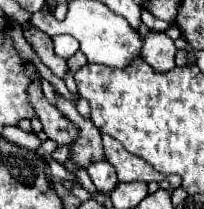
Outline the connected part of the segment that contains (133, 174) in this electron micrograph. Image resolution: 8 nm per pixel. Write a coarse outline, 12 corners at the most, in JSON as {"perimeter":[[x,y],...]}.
{"perimeter":[[103,134],[105,160],[119,182],[163,182],[181,186],[181,178],[163,176],[131,156],[115,138]]}

